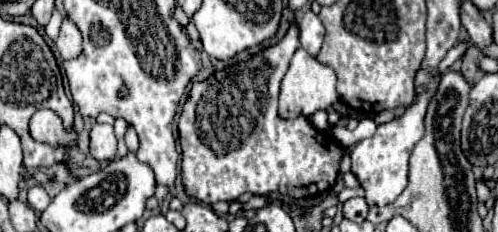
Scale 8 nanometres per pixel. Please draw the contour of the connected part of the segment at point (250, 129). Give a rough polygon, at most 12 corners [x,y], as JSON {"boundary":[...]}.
{"boundary":[[298,23],[194,83],[186,193],[312,197],[348,153],[278,91]]}

